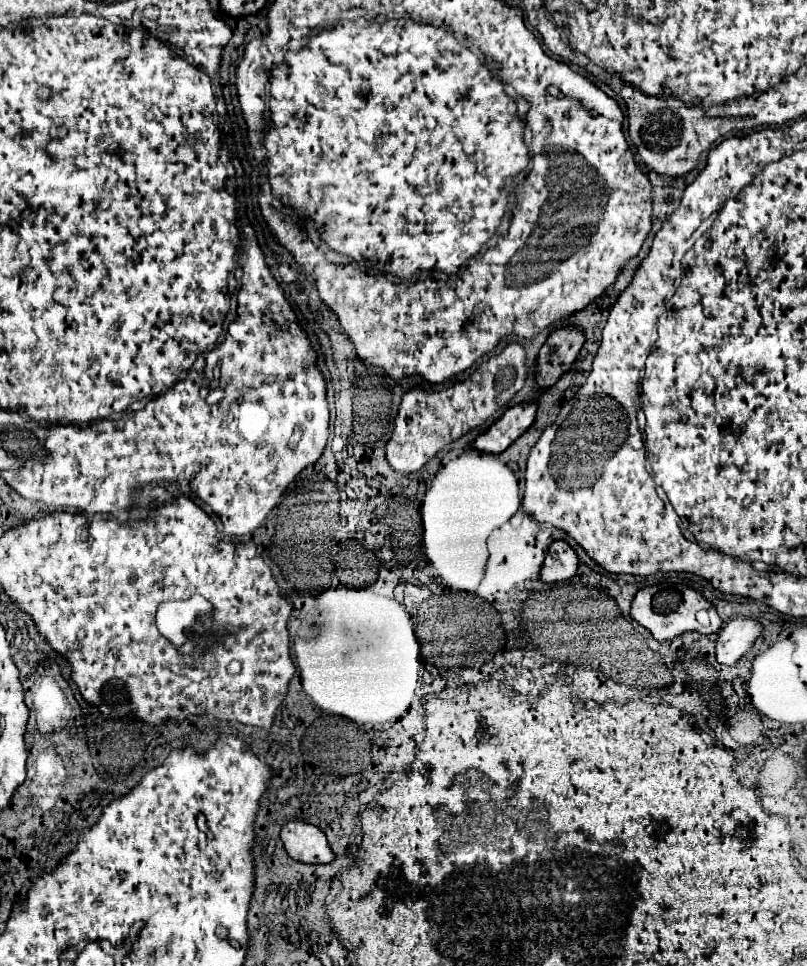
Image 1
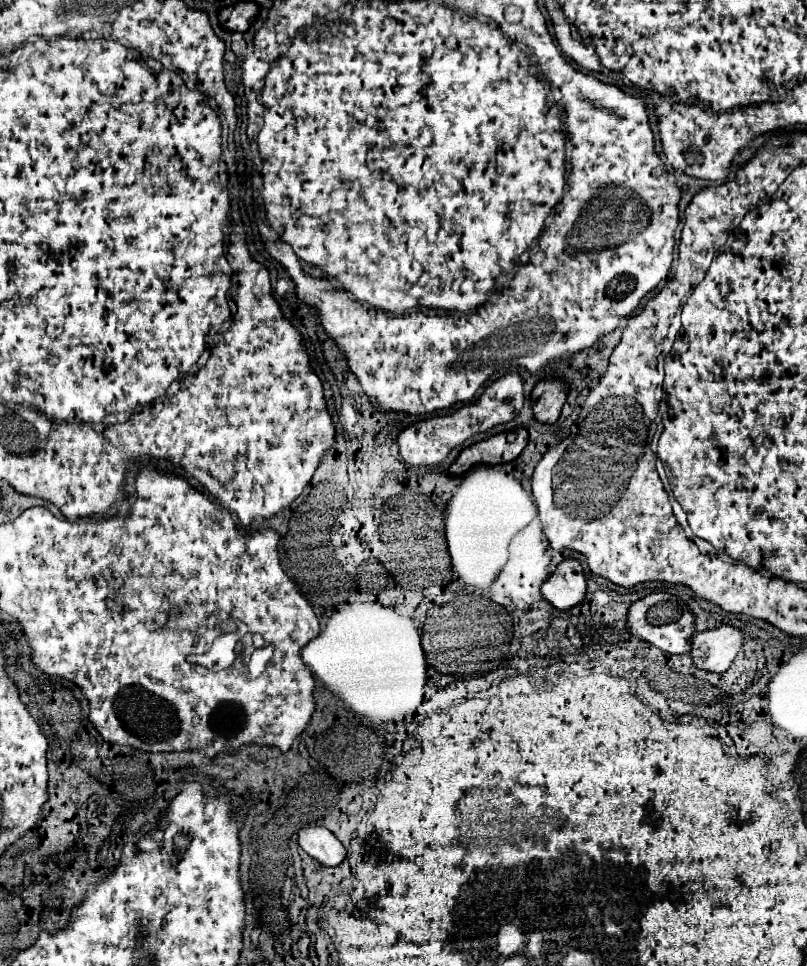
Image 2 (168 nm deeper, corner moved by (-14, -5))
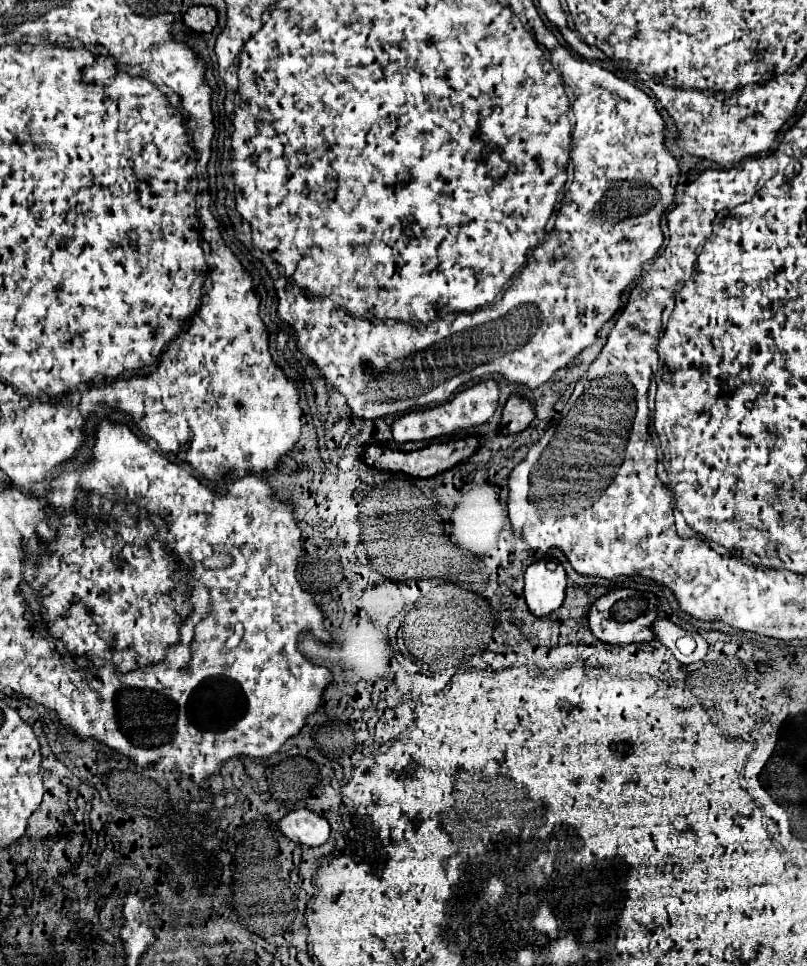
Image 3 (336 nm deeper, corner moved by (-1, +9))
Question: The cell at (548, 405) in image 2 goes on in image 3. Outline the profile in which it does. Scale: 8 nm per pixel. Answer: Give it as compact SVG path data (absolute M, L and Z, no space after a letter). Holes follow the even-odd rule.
M511 394L511 398L505 404L505 410L503 410L503 420L501 420L503 432L517 434L517 432L525 430L533 420L535 420L533 404L527 398L523 398L521 394Z

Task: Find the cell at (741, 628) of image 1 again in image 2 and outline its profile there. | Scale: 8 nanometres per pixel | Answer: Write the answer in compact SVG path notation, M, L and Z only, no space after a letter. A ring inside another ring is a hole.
M720 626L714 630L704 630L692 634L692 644L690 644L690 658L694 666L724 674L734 656L738 654L740 646L744 642L744 634L738 628L732 626Z

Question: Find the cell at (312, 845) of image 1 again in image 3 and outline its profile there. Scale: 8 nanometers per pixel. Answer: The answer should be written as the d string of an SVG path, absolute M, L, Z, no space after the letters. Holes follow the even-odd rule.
M293 810L279 822L281 832L303 846L321 846L329 838L329 822L311 810Z

